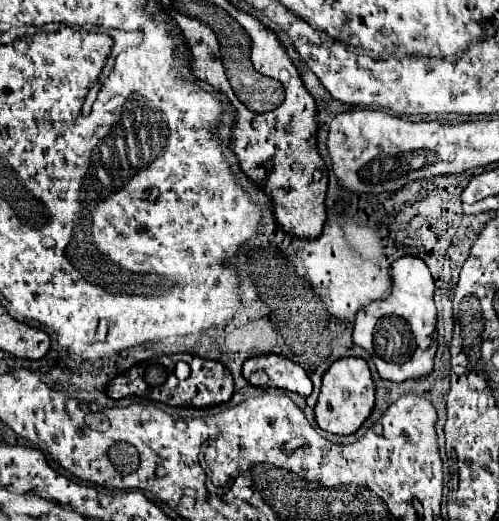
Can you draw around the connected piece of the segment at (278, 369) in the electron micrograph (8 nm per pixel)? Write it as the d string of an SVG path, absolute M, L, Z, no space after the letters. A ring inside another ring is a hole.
M259 355L259 357L247 359L243 365L243 377L249 379L249 375L259 369L267 373L269 387L293 391L303 397L309 397L313 391L313 383L309 375L305 375L303 367L297 367L297 363L281 355Z

